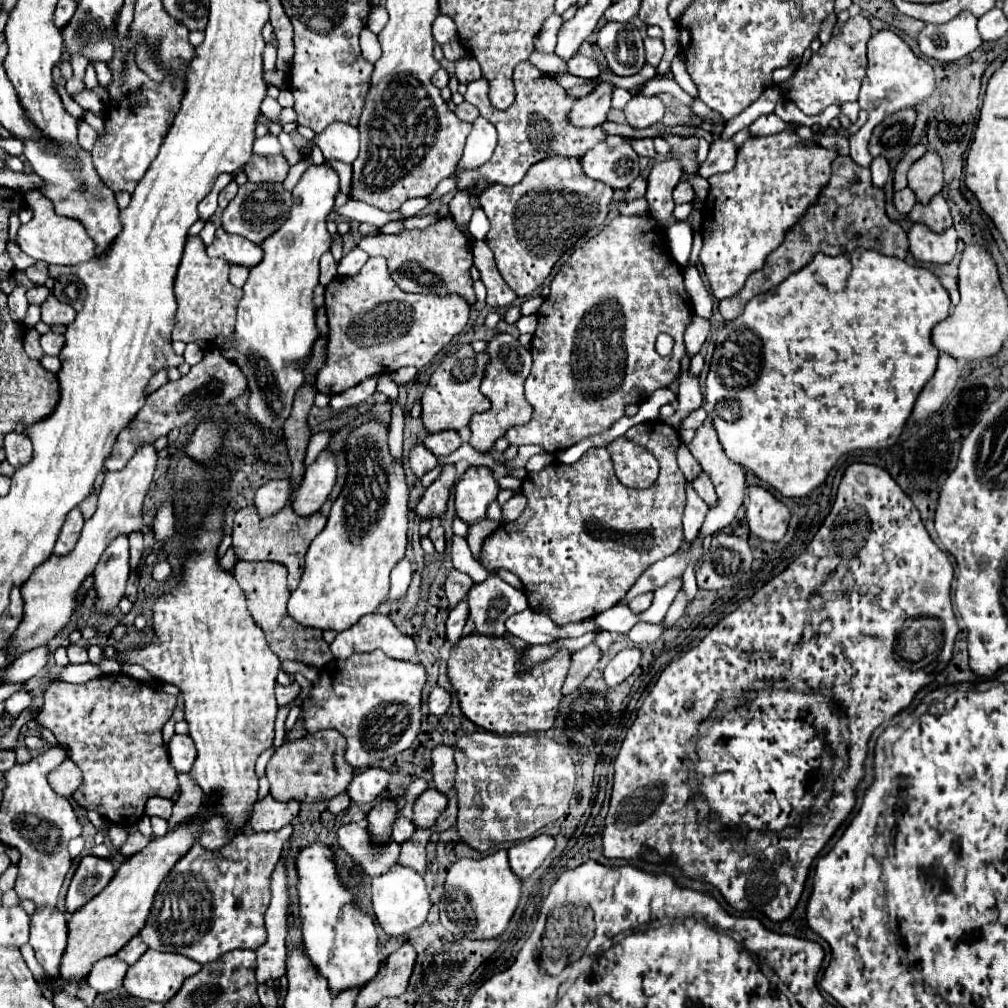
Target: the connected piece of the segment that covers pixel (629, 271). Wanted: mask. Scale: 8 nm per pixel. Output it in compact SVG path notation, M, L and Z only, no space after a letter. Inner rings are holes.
M649 214L615 216L559 268L551 282L549 298L537 310L537 330L531 340L533 368L525 382L525 396L533 406L533 418L525 426L511 428L505 438L513 446L537 444L557 454L587 436L611 428L613 422L625 416L625 406L641 404L657 388L673 384L685 356L683 334L691 318L693 310L683 282L683 268L667 254L665 228ZM659 334L669 334L675 340L669 358L659 356L655 350Z

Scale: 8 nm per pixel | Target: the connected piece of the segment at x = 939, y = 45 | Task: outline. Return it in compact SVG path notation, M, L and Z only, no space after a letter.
M961 12L947 24L927 24L919 32L917 42L923 56L939 62L955 62L977 50L983 40L977 32L977 18Z

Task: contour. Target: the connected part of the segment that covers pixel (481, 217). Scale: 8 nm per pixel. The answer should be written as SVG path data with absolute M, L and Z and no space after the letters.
M481 207L474 210L468 229L475 240L485 240L487 232L489 232L489 220Z

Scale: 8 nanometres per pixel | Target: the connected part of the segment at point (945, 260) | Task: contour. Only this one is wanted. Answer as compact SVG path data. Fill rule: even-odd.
M911 224L909 232L909 252L913 258L931 264L949 264L957 252L957 232L955 228L947 228L941 234L931 232L925 224Z

